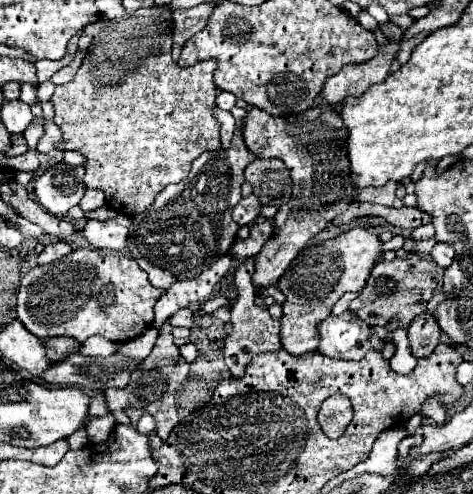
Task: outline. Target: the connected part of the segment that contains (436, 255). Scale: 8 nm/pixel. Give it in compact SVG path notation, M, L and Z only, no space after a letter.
M436 243L436 247L432 249L432 259L446 269L454 259L454 247L450 243Z

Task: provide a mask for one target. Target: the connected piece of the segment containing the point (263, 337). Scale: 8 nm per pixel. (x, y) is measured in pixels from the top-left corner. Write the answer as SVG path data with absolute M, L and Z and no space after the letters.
M246 261L244 265L240 265L236 269L234 281L238 287L238 301L232 307L232 325L234 331L226 337L226 347L224 347L224 359L226 359L226 367L230 369L232 377L242 377L246 367L250 365L254 355L260 353L272 353L272 351L280 351L280 320L273 319L268 309L256 307L254 305L254 285L252 285L252 271L254 271L254 263Z

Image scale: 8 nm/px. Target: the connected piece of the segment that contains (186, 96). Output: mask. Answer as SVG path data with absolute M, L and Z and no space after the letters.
M150 7L130 17L110 21L110 25L94 37L74 81L56 87L52 95L56 109L54 123L58 123L62 131L58 149L78 151L86 157L86 187L102 189L108 205L116 213L144 213L166 185L180 183L188 175L196 157L220 149L220 123L212 113L216 105L214 71L217 63L206 60L194 67L178 67L170 55L170 15L172 11L168 7Z

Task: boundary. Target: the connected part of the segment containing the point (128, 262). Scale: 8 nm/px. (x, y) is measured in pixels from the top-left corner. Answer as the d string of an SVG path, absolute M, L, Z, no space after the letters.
M76 249L70 255L30 269L18 291L18 319L36 337L74 337L84 343L92 335L102 335L114 343L124 343L140 335L154 321L154 303L164 295L150 287L146 271L132 257L104 253L98 249Z

